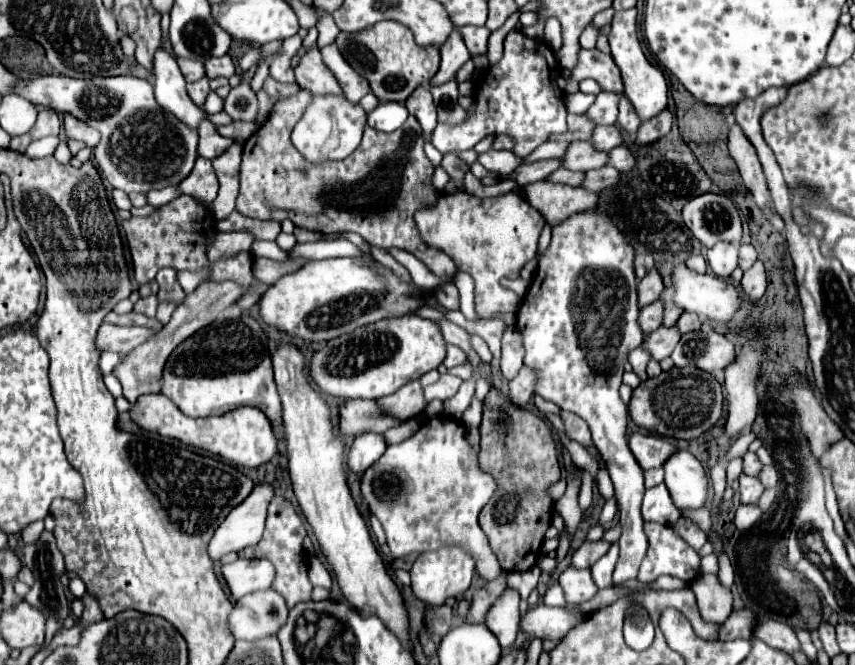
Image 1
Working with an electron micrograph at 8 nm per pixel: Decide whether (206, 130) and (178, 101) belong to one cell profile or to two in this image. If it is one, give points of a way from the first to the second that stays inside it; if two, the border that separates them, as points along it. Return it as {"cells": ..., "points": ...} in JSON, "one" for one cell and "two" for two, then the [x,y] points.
{"cells":"two","points":[[197,130],[198,125],[202,122],[202,119],[205,118],[208,118],[211,122],[218,124]]}

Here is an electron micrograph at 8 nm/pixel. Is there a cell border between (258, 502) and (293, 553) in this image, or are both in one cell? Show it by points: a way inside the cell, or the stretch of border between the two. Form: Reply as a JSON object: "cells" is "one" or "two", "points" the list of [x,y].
{"cells":"two","points":[[237,552],[255,545],[263,537],[267,510],[277,492]]}

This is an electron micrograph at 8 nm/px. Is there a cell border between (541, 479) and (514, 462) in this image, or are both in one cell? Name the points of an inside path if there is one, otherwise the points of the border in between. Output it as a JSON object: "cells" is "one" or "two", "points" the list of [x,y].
{"cells":"one","points":[[526,476]]}

